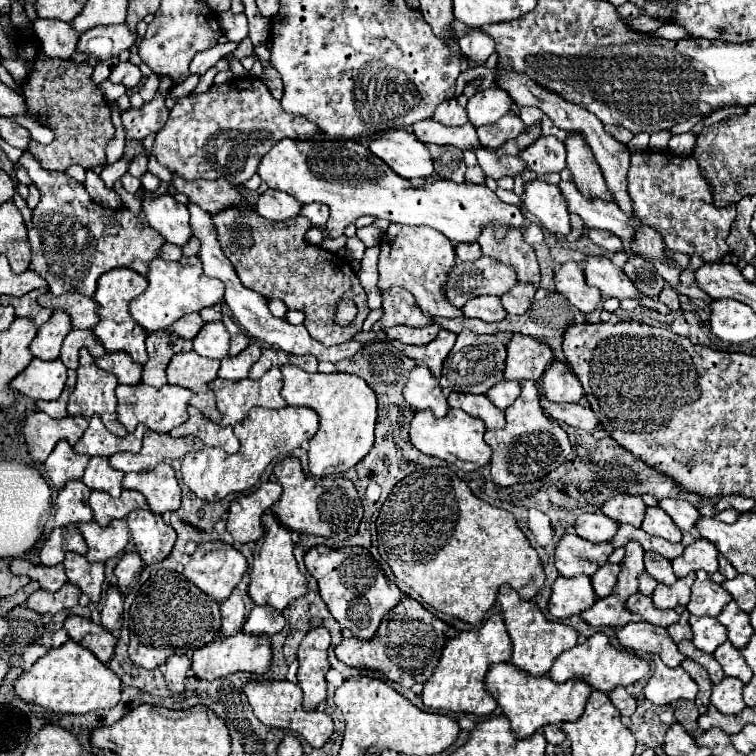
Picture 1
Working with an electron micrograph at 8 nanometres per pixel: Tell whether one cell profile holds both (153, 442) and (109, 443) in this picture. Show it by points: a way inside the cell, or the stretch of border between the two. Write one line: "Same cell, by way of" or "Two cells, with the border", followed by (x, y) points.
Two cells, with the border (108, 458), (114, 456), (115, 454), (119, 454), (122, 451), (137, 453), (142, 448), (143, 436), (147, 429)

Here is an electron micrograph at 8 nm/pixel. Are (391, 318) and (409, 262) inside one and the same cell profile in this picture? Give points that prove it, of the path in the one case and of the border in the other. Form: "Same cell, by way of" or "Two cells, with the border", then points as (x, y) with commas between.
Two cells, with the border (382, 292), (395, 286), (403, 287), (415, 297), (415, 302), (423, 311), (423, 314), (431, 315), (436, 319)

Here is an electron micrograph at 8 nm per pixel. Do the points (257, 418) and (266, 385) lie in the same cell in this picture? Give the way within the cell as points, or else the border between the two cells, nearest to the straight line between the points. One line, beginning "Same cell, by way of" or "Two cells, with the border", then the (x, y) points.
Two cells, with the border (233, 426), (236, 423), (242, 422), (242, 419), (246, 418), (250, 409), (254, 407), (283, 409), (288, 405)

